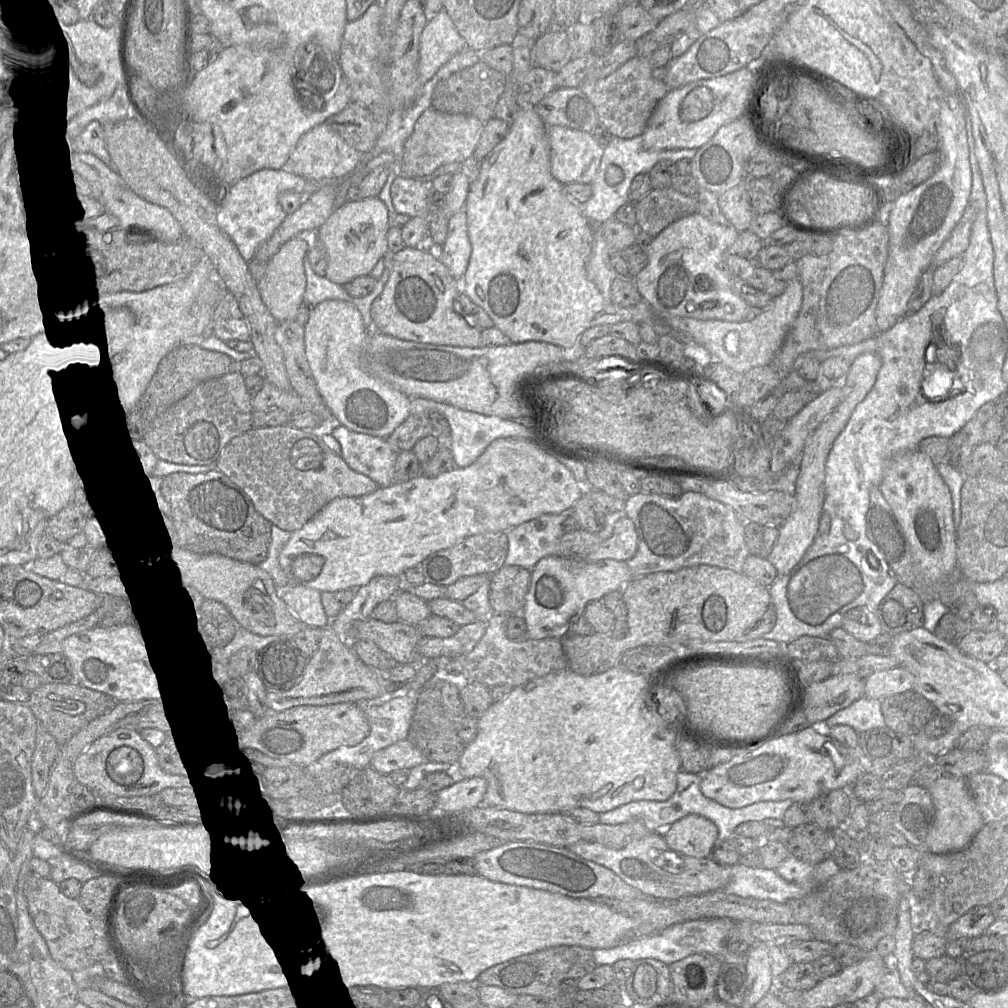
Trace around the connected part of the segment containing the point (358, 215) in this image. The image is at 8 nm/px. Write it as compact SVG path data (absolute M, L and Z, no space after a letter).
M377 196L348 201L335 208L315 233L327 255L325 277L344 286L358 276L370 275L377 261L387 251L389 228L388 210Z

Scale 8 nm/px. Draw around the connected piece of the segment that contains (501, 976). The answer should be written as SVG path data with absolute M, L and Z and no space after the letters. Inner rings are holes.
M556 946L512 958L484 970L477 977L477 985L498 986L519 995L534 995L548 1000L561 995L560 984L571 978L579 980L597 967L593 950L581 946Z

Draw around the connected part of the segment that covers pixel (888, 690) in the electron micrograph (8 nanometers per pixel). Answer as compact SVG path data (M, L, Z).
M898 665L891 669L875 672L865 679L864 696L882 700L885 697L913 690L914 675L906 668Z

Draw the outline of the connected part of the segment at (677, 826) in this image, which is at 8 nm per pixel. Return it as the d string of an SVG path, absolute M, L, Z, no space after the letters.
M689 814L662 831L667 844L686 856L695 858L712 857L718 837L718 828L708 818Z

